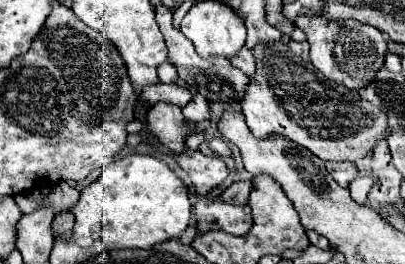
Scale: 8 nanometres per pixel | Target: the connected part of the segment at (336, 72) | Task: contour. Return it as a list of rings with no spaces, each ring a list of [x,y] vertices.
[[[298,17],[294,23],[300,27],[310,43],[312,65],[330,81],[344,85],[348,89],[362,89],[374,81],[376,73],[384,65],[386,37],[372,25],[360,23],[356,19],[346,21],[326,21],[324,17]]]

